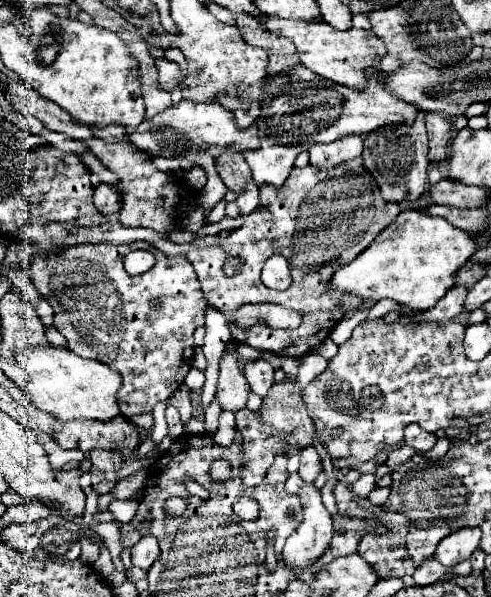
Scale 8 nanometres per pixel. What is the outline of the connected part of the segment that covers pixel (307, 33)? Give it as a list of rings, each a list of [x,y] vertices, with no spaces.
[[[266,16],[260,22],[266,30],[290,38],[296,46],[300,62],[310,68],[314,74],[350,86],[350,88],[366,88],[366,68],[378,66],[380,58],[384,56],[384,44],[382,40],[376,38],[370,30],[360,30],[360,28],[350,28],[350,30],[334,30],[324,20],[286,20],[278,16]]]

